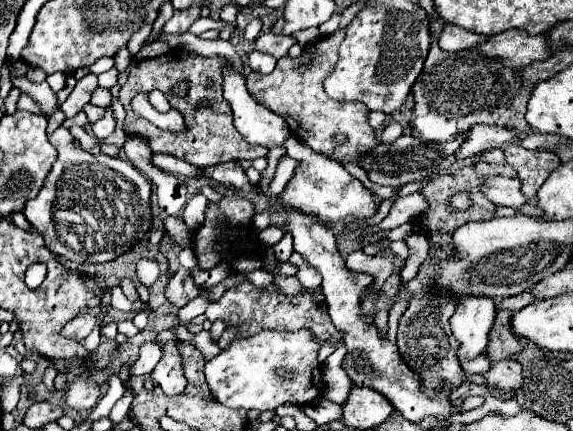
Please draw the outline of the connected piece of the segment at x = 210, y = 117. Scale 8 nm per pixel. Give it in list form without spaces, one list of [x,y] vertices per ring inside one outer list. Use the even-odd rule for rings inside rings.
[[[171,49],[169,53],[165,53],[161,57],[137,61],[129,71],[127,83],[119,89],[119,101],[123,103],[123,107],[127,111],[125,125],[123,125],[125,133],[145,137],[153,153],[169,153],[169,155],[175,155],[195,167],[209,167],[209,165],[219,165],[219,163],[227,163],[227,161],[243,161],[243,159],[253,161],[257,157],[265,157],[267,151],[263,151],[263,147],[251,147],[231,123],[231,107],[223,99],[223,87],[221,87],[221,83],[223,83],[221,67],[223,65],[225,65],[223,57],[209,59],[209,57],[201,57],[201,55],[185,51],[185,49]],[[183,81],[189,83],[189,89],[183,97],[179,97],[173,93],[173,87]],[[153,89],[167,93],[171,107],[177,109],[185,117],[185,127],[187,127],[185,131],[179,131],[179,133],[163,131],[163,129],[147,123],[147,119],[133,115],[131,99],[141,91],[149,93]]]

